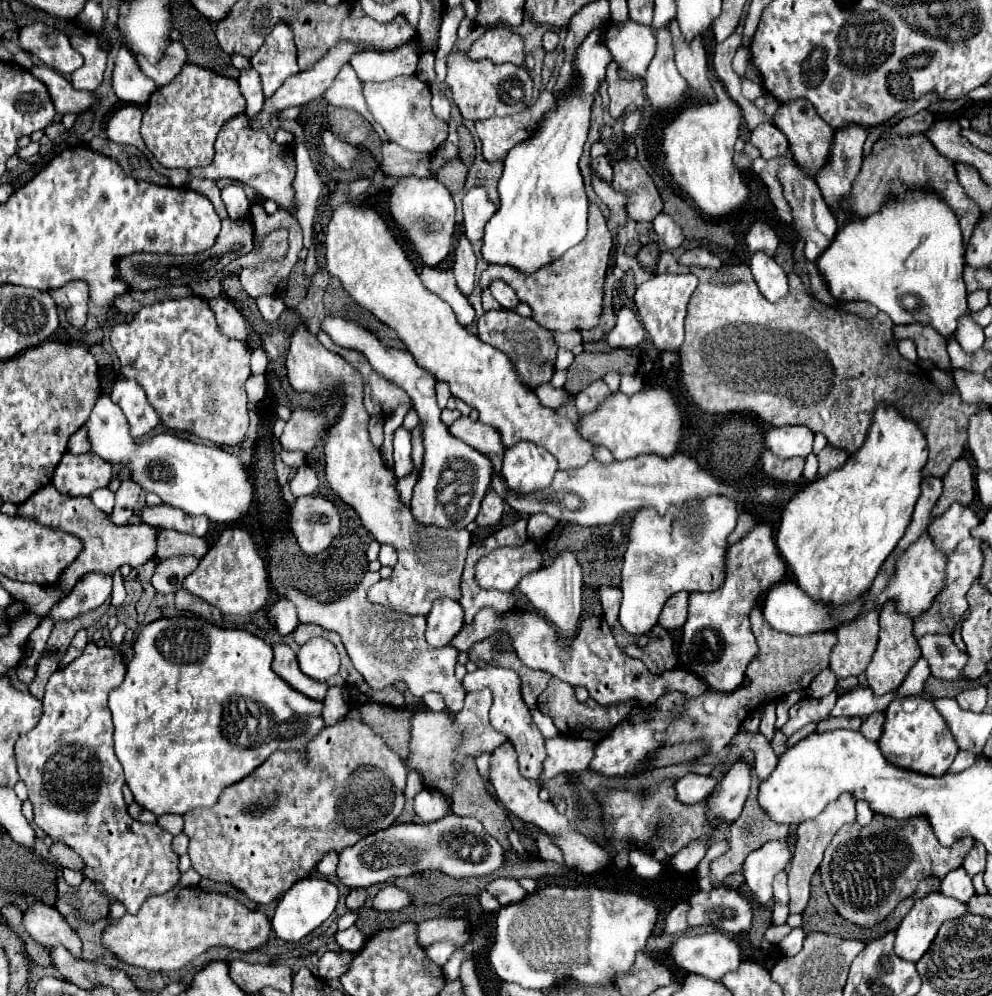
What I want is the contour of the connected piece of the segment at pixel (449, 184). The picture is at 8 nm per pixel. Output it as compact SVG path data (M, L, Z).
M454 158L436 174L436 180L442 182L450 190L450 194L458 194L464 188L466 174L468 174L468 168L462 164L460 158Z

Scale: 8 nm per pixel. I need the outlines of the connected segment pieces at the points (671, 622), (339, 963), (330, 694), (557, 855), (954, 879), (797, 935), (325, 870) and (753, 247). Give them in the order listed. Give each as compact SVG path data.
M678 592L664 606L658 624L666 630L674 630L682 628L686 624L686 618L688 618L688 592Z
M326 952L322 954L318 962L318 974L324 980L338 980L338 976L344 974L344 968L348 968L350 962L350 952Z
M330 686L324 698L324 708L322 708L322 718L324 726L336 724L340 718L344 718L350 712L348 704L348 688L346 686Z
M548 836L541 837L537 842L536 846L540 858L546 861L563 864L563 854L561 853L561 850L551 842Z
M964 870L949 872L944 880L941 880L940 891L952 898L958 898L962 902L968 902L976 892L972 886L972 878Z
M794 928L794 930L780 942L782 952L784 952L786 956L796 956L796 954L802 950L802 942L804 942L804 938L806 938L804 930Z
M332 850L332 852L328 852L328 854L320 860L320 864L316 866L316 870L318 870L320 874L324 874L324 876L332 876L332 874L336 872L336 866L338 866L338 854Z
M754 222L748 230L746 230L746 246L750 252L766 252L768 256L774 256L776 248L778 248L778 236L774 234L774 230L768 224L762 222Z

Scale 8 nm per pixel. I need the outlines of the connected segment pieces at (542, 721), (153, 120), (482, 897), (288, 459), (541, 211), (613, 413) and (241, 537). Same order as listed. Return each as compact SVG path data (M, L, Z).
M534 710L534 712L532 712L532 718L534 718L534 722L538 724L538 728L540 728L542 736L546 736L546 738L552 738L552 736L560 736L560 732L558 732L558 728L554 728L552 720L550 720L548 716L544 716L540 710Z
M186 64L168 86L158 88L148 102L142 120L146 148L164 168L198 168L208 166L214 156L214 140L222 124L244 112L244 96L236 80L224 78L208 68Z
M480 890L480 892L476 894L476 898L478 898L480 906L482 906L484 910L488 910L488 912L494 912L494 910L498 910L498 908L500 908L498 900L496 900L492 894L488 894L486 890Z
M282 450L280 456L282 456L284 464L294 466L294 468L300 468L304 464L304 452L288 452L288 450Z
M596 28L576 52L576 86L568 96L556 100L556 112L544 116L544 128L528 144L520 144L520 148L512 148L508 154L498 182L500 208L486 224L484 234L482 256L488 264L512 266L522 274L532 274L558 260L588 234L588 198L578 160L590 128L592 96L598 94L610 60L604 48L604 30Z
M664 388L640 390L634 396L616 392L600 404L600 408L588 416L582 416L578 432L596 446L606 446L616 460L638 458L644 454L656 454L670 458L676 454L682 438L682 414Z
M228 528L200 560L200 566L184 580L182 588L192 590L194 596L200 596L208 604L220 608L222 614L232 616L248 616L258 612L268 602L270 594L266 564L260 558L252 536L242 528Z

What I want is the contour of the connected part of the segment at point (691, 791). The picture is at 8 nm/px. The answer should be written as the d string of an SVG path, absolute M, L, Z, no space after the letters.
M688 774L680 780L680 802L682 804L698 804L706 798L706 790L712 790L712 776L698 776L698 774Z

